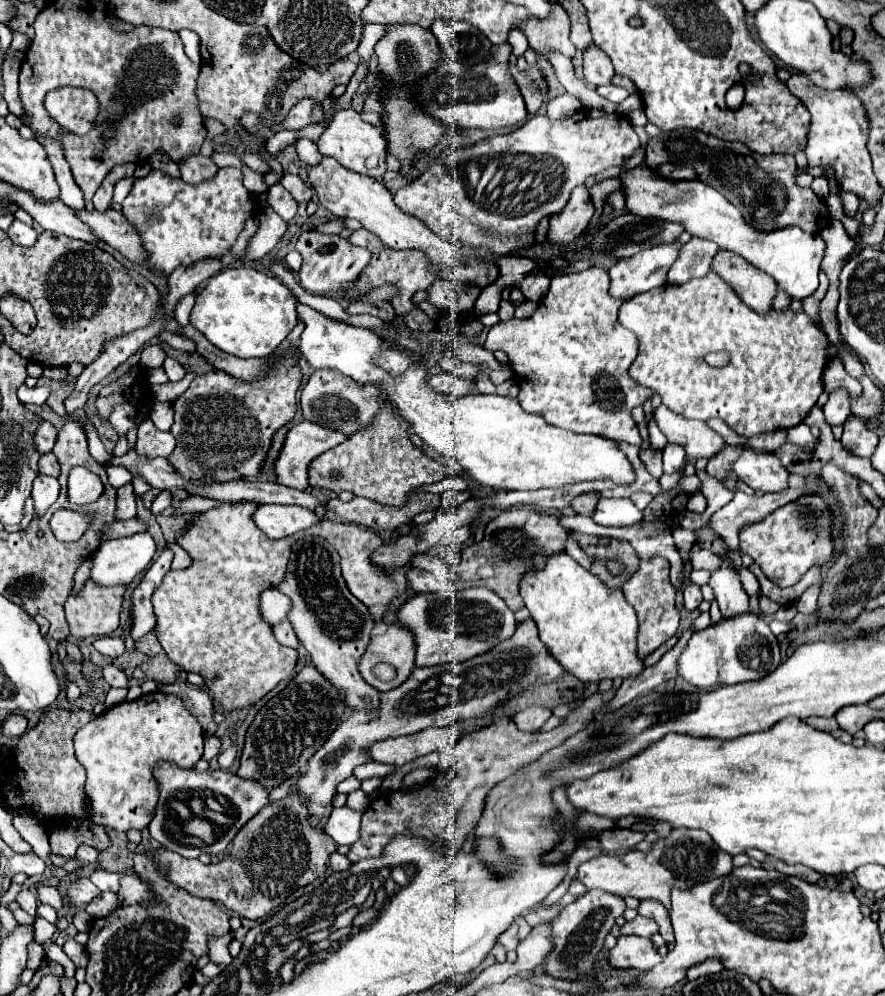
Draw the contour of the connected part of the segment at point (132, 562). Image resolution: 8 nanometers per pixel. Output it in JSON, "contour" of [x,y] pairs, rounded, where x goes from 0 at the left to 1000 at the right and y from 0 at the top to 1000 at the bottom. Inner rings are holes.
{"contour":[[[168,535],[119,543],[105,559],[103,581],[121,589],[148,585],[155,575],[168,569],[173,557],[175,543]]]}

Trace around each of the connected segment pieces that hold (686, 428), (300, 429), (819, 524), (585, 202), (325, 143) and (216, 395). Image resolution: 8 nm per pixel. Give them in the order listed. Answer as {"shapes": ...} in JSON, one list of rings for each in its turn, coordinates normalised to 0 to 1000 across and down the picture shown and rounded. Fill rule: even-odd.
{"shapes":[[[[751,407],[740,413],[740,423],[756,445],[769,447],[774,451],[779,465],[785,465],[788,461],[803,461],[819,449],[815,437],[801,431],[799,425],[760,417],[760,413],[756,413]]],[[[351,423],[331,427],[322,439],[322,447],[311,465],[313,485],[342,493],[347,489],[347,471],[351,461],[383,447],[390,441],[390,435],[360,429]]],[[[905,497],[903,501],[882,509],[882,513],[873,513],[873,517],[869,517],[864,523],[842,529],[842,533],[835,537],[835,549],[876,587],[898,587],[914,569],[932,567],[941,555],[939,515],[930,497]]],[[[652,188],[652,192],[647,192],[647,196],[645,196],[643,204],[636,208],[636,212],[623,216],[618,240],[629,246],[647,244],[661,232],[670,214],[672,214],[672,210],[670,210],[666,192],[661,188]]],[[[388,109],[379,113],[374,126],[367,130],[367,134],[358,142],[360,154],[365,158],[381,160],[390,170],[397,170],[401,174],[424,178],[428,180],[435,174],[435,158],[437,158],[437,142],[433,140],[433,134],[424,130],[421,126],[412,123],[403,111]]],[[[333,346],[302,360],[302,372],[290,383],[266,381],[254,372],[238,372],[220,379],[214,391],[195,403],[195,427],[191,435],[200,447],[189,463],[209,483],[254,485],[293,479],[308,435],[333,417],[333,397],[340,387]]]]}

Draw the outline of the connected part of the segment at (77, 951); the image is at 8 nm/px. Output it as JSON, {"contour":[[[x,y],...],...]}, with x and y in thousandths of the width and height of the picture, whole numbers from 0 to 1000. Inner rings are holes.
{"contour":[[[76,943],[73,949],[71,949],[71,955],[78,959],[78,963],[80,963],[87,971],[98,971],[101,959],[98,959],[96,951],[89,949],[85,943]]]}

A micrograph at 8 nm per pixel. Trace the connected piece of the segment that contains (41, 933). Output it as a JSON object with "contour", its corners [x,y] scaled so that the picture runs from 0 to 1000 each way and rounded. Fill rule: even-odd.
{"contour":[[[42,919],[42,923],[40,923],[40,945],[44,949],[51,949],[58,945],[60,939],[62,939],[62,929],[58,929],[55,925],[51,925],[49,921]]]}

